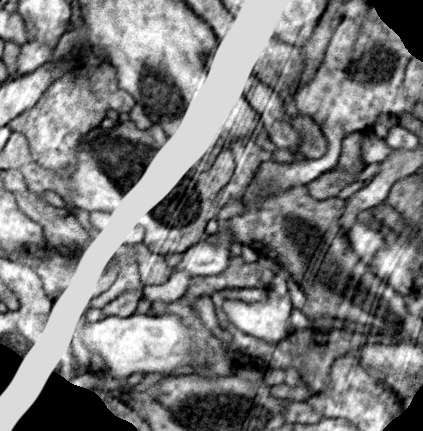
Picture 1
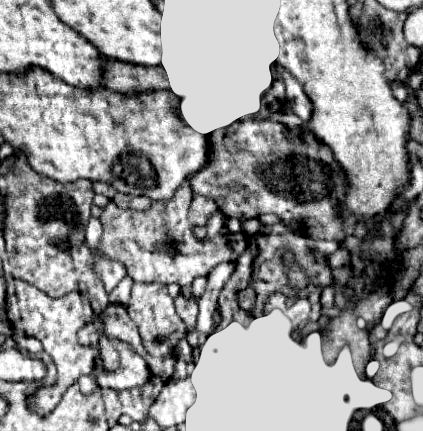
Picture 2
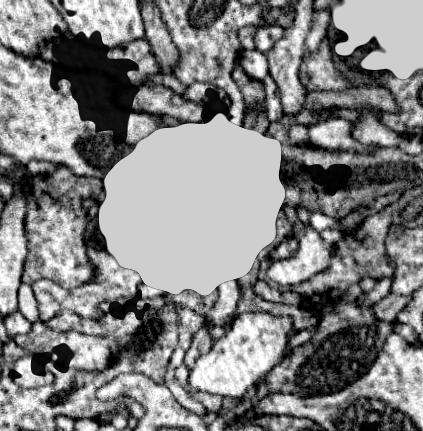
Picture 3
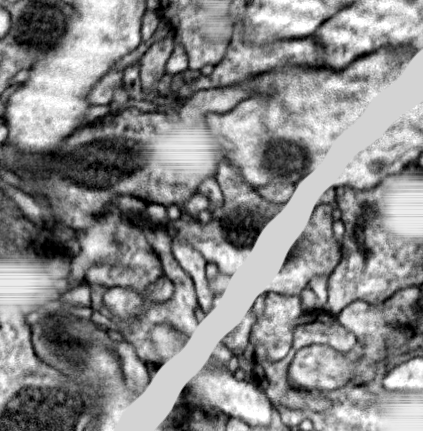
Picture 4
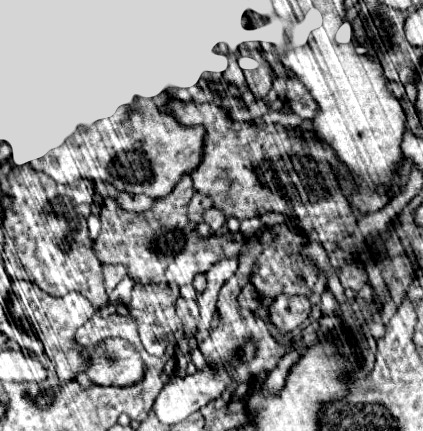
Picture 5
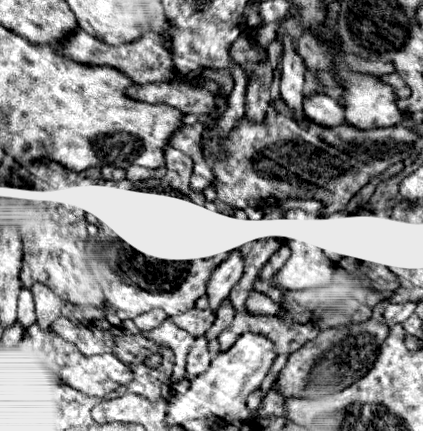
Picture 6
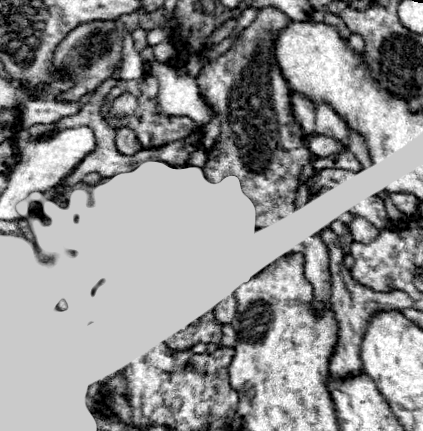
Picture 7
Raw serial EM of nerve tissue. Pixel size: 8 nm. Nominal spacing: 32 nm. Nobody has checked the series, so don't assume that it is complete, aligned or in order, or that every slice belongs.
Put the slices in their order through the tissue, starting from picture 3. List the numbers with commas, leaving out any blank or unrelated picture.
3, 1, 6, 7, 4, 5, 2

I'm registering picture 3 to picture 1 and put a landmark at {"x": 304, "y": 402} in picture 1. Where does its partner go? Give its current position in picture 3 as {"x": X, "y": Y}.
{"x": 390, "y": 294}

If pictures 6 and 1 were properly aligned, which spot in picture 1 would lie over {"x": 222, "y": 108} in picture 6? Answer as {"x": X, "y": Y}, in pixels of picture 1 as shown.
{"x": 299, "y": 162}

